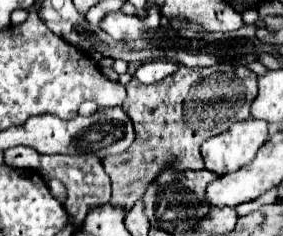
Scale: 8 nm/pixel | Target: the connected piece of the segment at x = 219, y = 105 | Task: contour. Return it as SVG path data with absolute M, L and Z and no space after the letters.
M245 65L229 69L225 67L223 71L233 73L221 75L221 83L217 81L213 67L181 67L177 73L151 85L143 85L135 77L125 85L127 97L123 101L123 111L131 117L137 137L127 151L119 155L107 155L103 159L105 173L113 183L111 203L131 209L133 203L145 193L145 187L151 183L151 179L157 177L169 161L173 161L179 171L203 169L199 151L201 143L213 135L221 135L233 123L249 119L251 103L257 97L257 75Z

